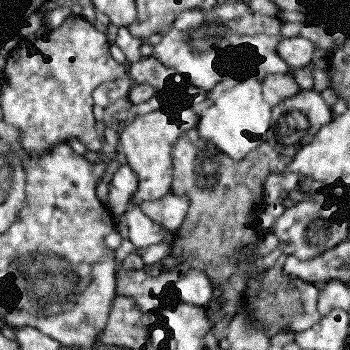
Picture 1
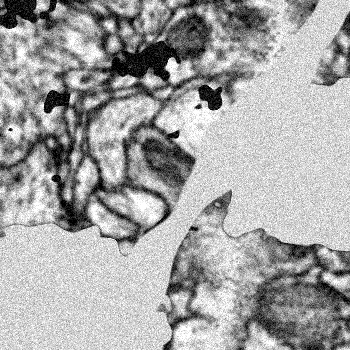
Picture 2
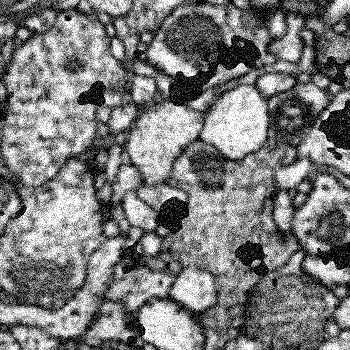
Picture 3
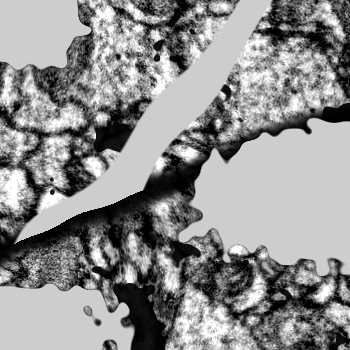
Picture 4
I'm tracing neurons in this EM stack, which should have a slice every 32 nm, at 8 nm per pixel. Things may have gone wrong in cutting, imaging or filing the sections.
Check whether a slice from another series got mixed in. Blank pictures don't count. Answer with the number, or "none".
none

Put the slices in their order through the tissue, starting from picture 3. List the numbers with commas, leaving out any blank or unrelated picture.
3, 2, 4, 1

